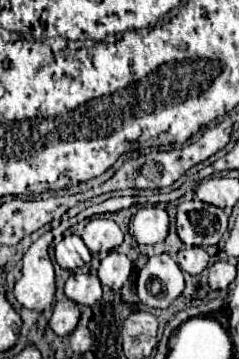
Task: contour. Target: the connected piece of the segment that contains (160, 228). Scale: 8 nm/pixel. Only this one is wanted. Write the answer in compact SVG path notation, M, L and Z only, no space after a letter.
M144 206L140 208L132 222L130 234L138 244L158 244L168 234L168 214L160 206Z

